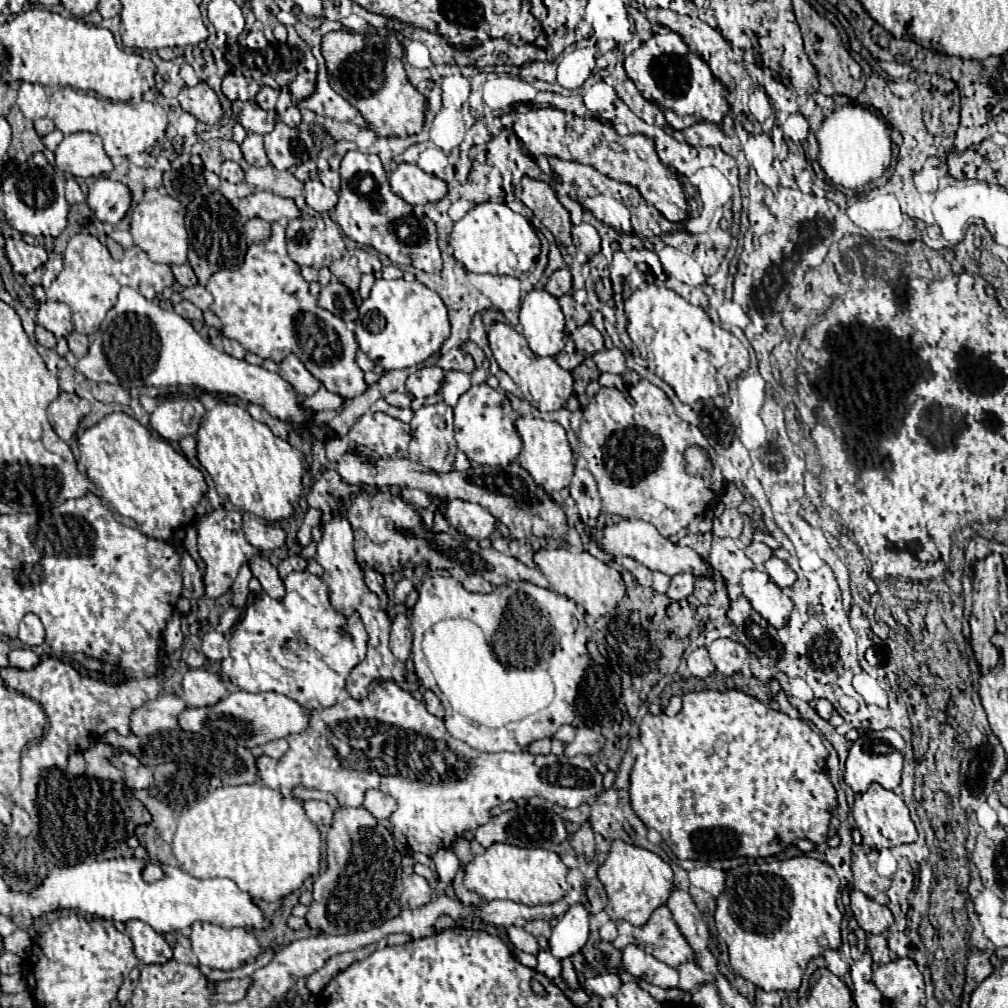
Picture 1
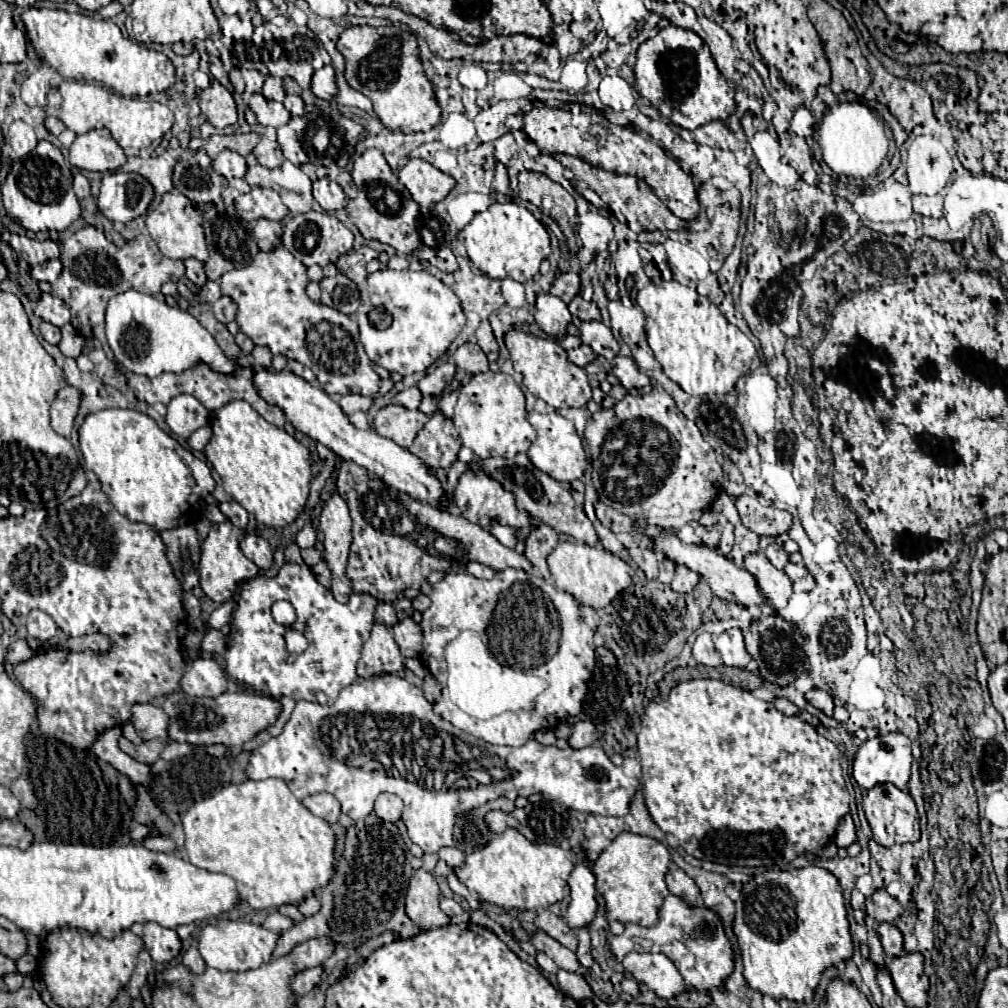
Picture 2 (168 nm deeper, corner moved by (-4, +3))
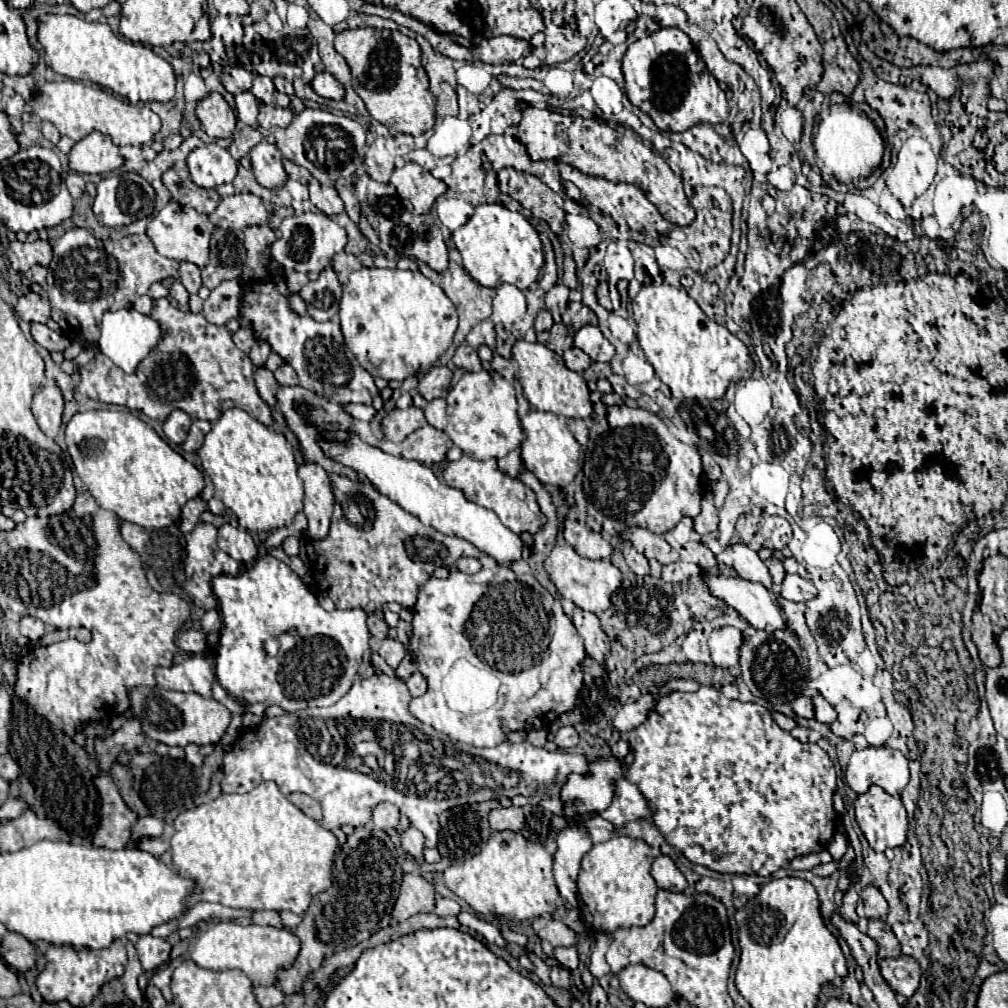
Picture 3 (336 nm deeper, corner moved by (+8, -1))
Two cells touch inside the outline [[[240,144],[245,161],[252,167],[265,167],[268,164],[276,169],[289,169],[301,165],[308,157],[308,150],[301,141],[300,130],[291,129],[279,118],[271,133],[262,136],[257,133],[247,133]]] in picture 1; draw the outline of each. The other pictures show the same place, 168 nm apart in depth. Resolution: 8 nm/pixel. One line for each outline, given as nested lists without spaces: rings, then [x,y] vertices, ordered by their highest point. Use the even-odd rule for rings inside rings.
[[[279,118],[271,133],[263,136],[263,141],[270,164],[278,170],[301,165],[309,155],[301,141],[300,130],[291,129],[291,126],[285,125]]]
[[[247,133],[243,143],[240,144],[245,161],[252,167],[265,167],[270,164],[266,155],[263,136],[257,133]]]

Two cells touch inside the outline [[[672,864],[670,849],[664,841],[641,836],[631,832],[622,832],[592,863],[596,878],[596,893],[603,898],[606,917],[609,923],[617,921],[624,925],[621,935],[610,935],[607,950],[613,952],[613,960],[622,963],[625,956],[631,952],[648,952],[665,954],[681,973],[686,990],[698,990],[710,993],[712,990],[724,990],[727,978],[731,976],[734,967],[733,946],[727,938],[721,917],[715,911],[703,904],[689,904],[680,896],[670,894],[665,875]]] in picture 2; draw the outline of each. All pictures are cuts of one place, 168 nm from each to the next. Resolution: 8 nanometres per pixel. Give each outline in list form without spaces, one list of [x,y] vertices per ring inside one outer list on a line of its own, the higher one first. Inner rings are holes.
[[[631,832],[618,834],[591,864],[596,878],[596,893],[603,898],[609,923],[617,921],[623,925],[655,926],[660,906],[670,893],[665,875],[671,864],[670,849],[664,841]]]
[[[666,896],[658,913],[658,923],[652,927],[639,927],[637,924],[624,925],[621,935],[610,935],[607,950],[613,952],[613,960],[622,963],[631,952],[665,954],[681,973],[686,990],[710,993],[724,990],[727,978],[734,967],[733,946],[725,933],[721,917],[703,904],[689,904],[680,896]]]

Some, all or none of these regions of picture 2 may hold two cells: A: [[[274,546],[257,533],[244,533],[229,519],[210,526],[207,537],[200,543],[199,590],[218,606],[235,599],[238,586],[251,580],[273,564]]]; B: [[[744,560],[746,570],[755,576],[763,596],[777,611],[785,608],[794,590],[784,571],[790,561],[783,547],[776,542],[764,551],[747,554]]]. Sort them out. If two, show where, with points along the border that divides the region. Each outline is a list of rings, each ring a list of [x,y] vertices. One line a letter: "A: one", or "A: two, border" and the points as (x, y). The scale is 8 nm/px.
A: two, border (244, 533), (238, 542), (238, 547), (261, 571)
B: two, border (764, 551), (764, 555), (777, 568), (783, 570)

